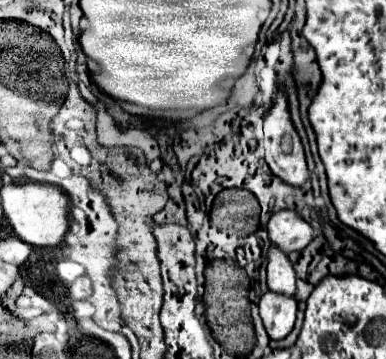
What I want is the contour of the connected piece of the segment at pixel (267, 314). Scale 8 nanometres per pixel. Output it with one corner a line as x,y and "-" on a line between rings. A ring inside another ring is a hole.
266,291
260,299
260,317
270,339
284,339
296,321
298,301
292,295

